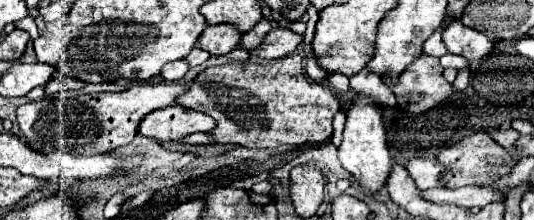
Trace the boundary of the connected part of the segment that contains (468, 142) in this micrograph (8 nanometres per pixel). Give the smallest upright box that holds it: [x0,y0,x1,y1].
[440,132,514,188]

